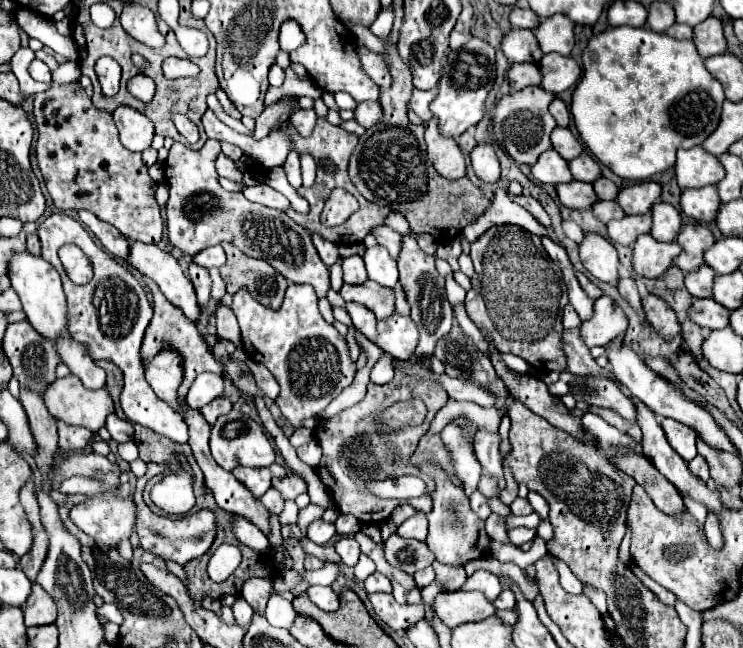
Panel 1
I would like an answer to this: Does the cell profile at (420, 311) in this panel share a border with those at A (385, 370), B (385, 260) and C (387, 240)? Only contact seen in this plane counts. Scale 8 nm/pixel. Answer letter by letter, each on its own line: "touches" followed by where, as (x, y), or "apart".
A: apart
B: touches (398, 271)
C: touches (400, 247)

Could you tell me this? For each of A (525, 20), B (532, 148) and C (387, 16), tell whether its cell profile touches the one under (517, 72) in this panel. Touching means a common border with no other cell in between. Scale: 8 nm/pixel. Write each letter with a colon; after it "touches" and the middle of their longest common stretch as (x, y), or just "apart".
A: apart
B: touches (526, 87)
C: apart

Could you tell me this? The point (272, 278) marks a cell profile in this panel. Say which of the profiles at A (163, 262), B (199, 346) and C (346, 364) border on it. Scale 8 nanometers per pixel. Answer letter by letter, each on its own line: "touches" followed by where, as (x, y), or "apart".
A: apart
B: apart
C: touches (259, 301)

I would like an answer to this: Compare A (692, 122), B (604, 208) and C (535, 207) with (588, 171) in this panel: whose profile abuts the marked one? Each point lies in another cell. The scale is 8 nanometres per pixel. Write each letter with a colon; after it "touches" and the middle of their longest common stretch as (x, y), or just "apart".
A: touches (594, 157)
B: apart
C: apart

